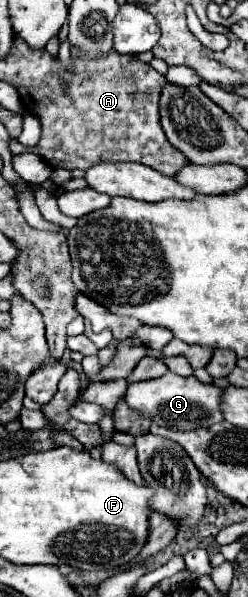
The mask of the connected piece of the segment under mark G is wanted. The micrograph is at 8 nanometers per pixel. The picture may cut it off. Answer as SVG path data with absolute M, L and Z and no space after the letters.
M167 371L159 379L149 379L145 383L131 383L125 393L125 399L131 409L141 411L157 425L179 431L191 431L197 427L211 427L215 423L221 423L223 421L223 411L219 407L221 397L223 389L215 387L213 383L201 383L195 375L181 377L173 375L171 371Z

